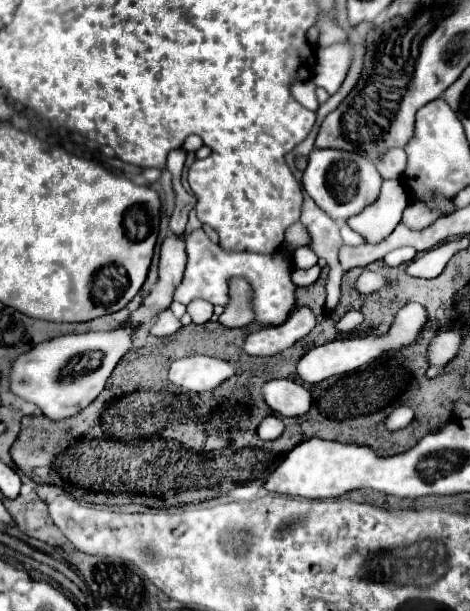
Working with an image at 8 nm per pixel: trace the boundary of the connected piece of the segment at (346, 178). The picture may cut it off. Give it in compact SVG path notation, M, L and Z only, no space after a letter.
M314 149L308 155L308 167L304 171L302 185L314 203L324 209L324 213L328 213L334 221L346 221L376 201L382 177L374 163L366 157L338 149Z

